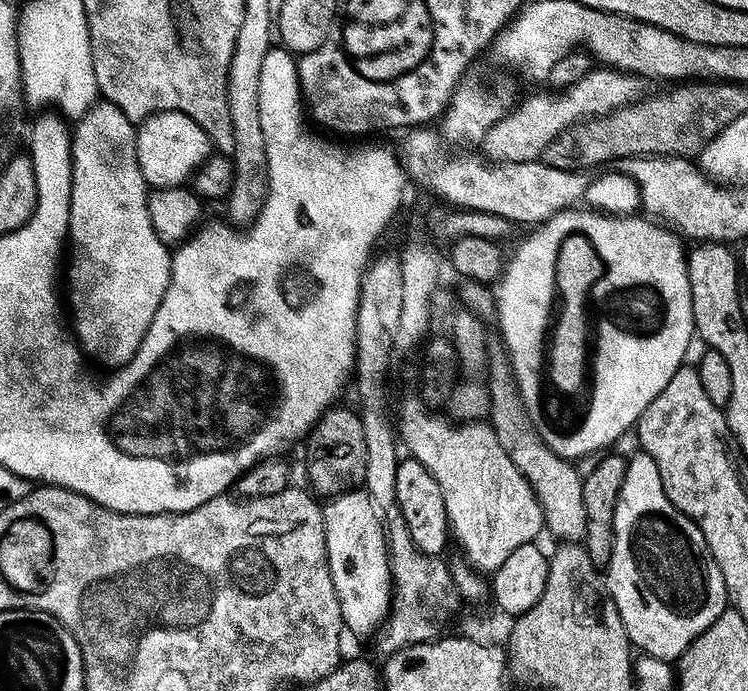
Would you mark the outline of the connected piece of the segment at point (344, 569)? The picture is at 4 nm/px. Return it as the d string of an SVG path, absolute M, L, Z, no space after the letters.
M363 490L333 496L323 509L330 578L338 594L344 627L356 636L371 637L383 625L392 602L392 571L388 568L382 517Z

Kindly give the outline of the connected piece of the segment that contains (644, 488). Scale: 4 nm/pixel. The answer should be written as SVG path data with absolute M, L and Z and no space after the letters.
M643 450L637 451L637 456L629 455L627 457L625 477L622 479L621 492L618 494L613 522L613 556L606 567L606 591L611 596L614 606L618 606L618 614L622 614L622 626L626 626L628 643L643 655L669 662L679 661L680 655L690 646L690 642L694 642L694 638L698 638L698 634L707 630L714 622L714 618L718 618L718 614L724 612L728 604L728 591L724 585L722 570L718 570L718 562L714 562L714 558L706 546L706 538L702 538L702 530L698 530L696 523L682 510L678 510L674 506L674 502L670 502L670 498L666 498L666 490L662 490L662 474L658 474L658 466L654 466L654 458L650 458L650 454L646 454Z

